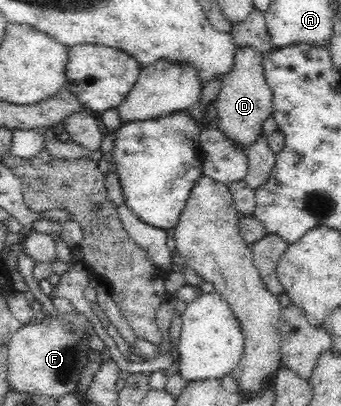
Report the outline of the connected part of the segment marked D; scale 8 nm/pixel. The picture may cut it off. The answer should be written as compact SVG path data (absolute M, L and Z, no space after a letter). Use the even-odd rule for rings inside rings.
M236 46L234 62L228 74L222 79L221 89L216 97L221 132L243 147L247 147L262 133L263 122L273 113L273 92L267 84L263 59L263 52L259 52L253 46Z

